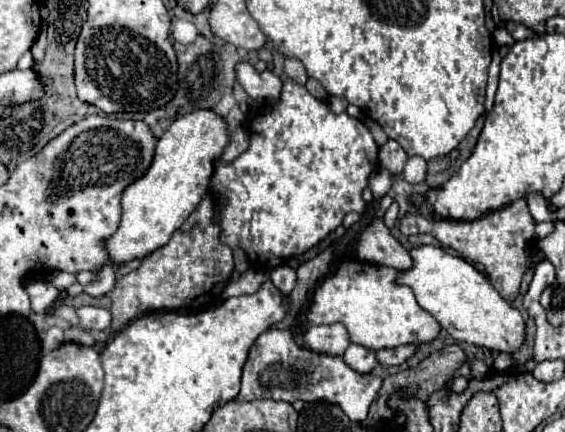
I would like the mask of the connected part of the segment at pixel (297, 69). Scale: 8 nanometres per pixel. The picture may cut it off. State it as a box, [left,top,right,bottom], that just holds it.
[285,58,307,84]

